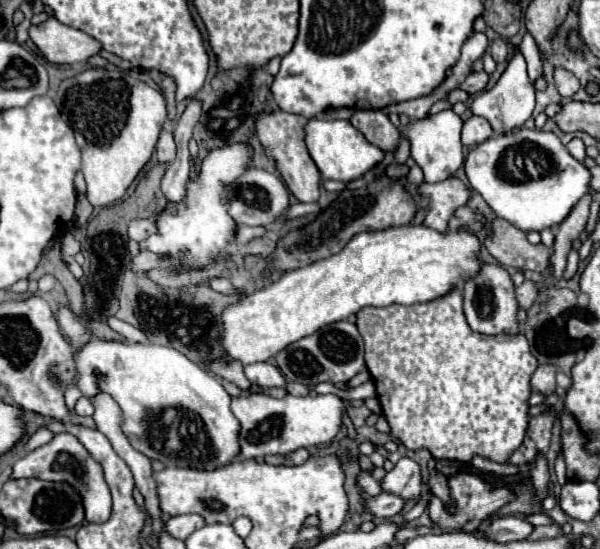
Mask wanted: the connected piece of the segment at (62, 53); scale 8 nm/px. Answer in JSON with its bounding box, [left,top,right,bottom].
[29,17,101,63]

